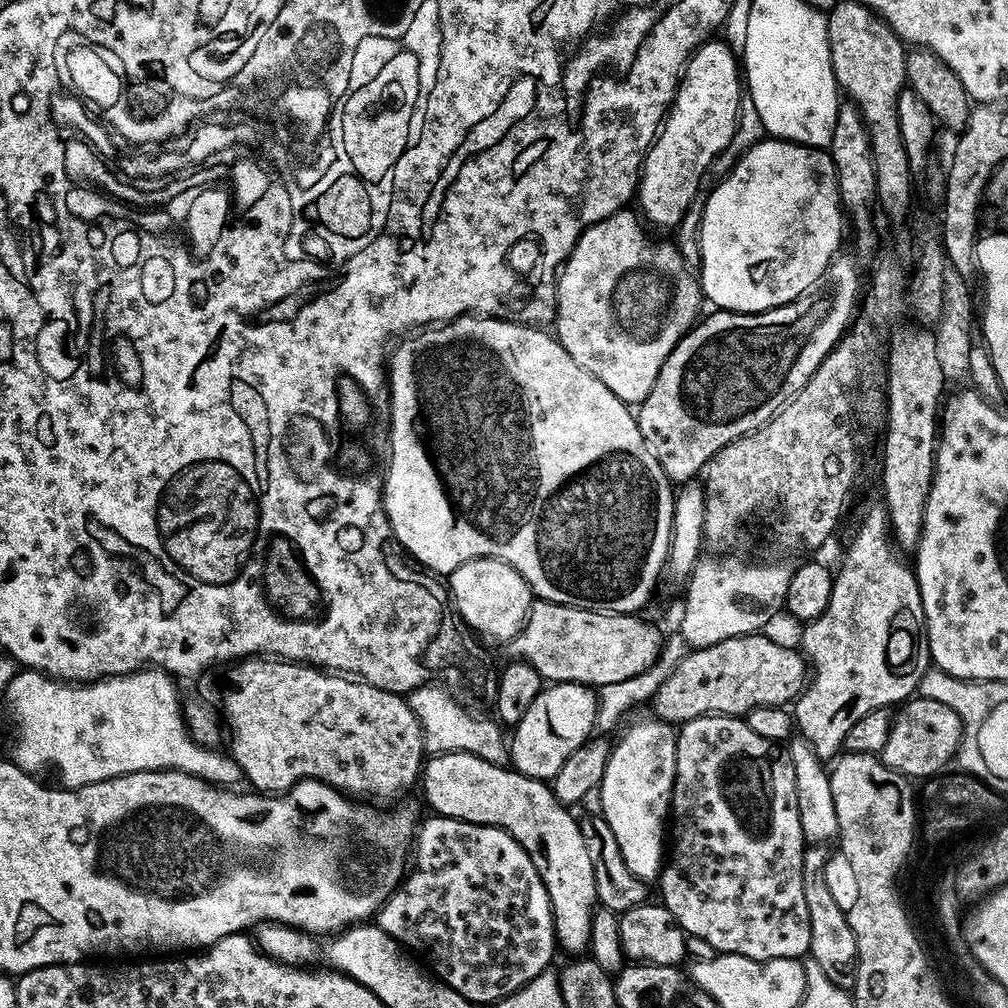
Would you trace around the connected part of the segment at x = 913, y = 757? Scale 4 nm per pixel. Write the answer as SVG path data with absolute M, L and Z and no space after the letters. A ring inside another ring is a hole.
M921 695L909 699L900 710L893 715L890 738L886 738L886 746L878 753L880 759L895 772L909 778L927 778L945 771L959 753L960 740L964 737L958 714L954 714L950 706Z

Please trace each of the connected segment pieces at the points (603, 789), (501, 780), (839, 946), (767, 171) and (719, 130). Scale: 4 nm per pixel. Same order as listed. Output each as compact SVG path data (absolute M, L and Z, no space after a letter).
M655 718L636 720L626 728L619 733L620 741L612 744L612 753L606 762L604 777L598 789L599 811L610 830L614 830L614 838L618 838L618 850L622 850L626 866L630 866L630 874L645 882L652 882L659 877L666 859L666 821L670 816L676 773L676 732L673 725Z
M442 752L433 755L423 765L422 784L424 796L428 799L431 811L437 816L449 816L455 820L465 820L471 824L485 824L488 828L501 828L530 854L548 897L551 898L552 917L556 920L556 943L561 949L572 954L584 954L589 951L592 913L597 903L596 887L590 866L590 854L583 845L582 834L577 817L572 817L567 807L560 804L551 787L543 780L535 780L526 774L502 764L491 764L474 754L465 752Z
M809 845L803 858L803 889L810 910L811 946L809 953L817 960L835 986L851 991L855 987L856 939L850 930L847 913L834 901L825 880L825 864L830 852L825 845Z
M765 138L758 141L753 148L746 150L744 156L737 161L736 165L725 174L724 178L714 188L716 189L709 194L708 200L703 201L699 230L701 254L699 282L703 299L707 303L709 300L713 309L725 312L765 312L805 295L813 287L811 284L818 280L818 268L816 272L816 232L838 231L840 228L840 212L842 216L840 191L836 185L834 162L827 151L810 148L806 144L793 144L790 140Z
M723 39L707 40L689 58L672 107L640 167L639 211L649 225L672 230L680 223L697 199L700 179L709 175L712 163L734 137L741 99L742 68L738 56Z

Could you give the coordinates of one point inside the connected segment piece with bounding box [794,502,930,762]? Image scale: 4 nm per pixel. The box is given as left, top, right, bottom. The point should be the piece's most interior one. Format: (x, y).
(869, 649)

